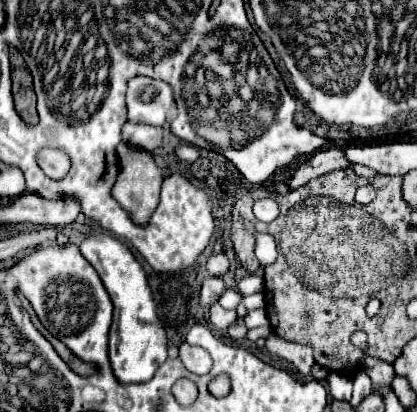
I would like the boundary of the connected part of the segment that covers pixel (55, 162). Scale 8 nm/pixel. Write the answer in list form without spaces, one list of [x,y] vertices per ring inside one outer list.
[[[41,149],[37,153],[37,161],[39,161],[39,167],[45,169],[45,173],[51,179],[63,179],[71,169],[71,159],[59,149]]]

